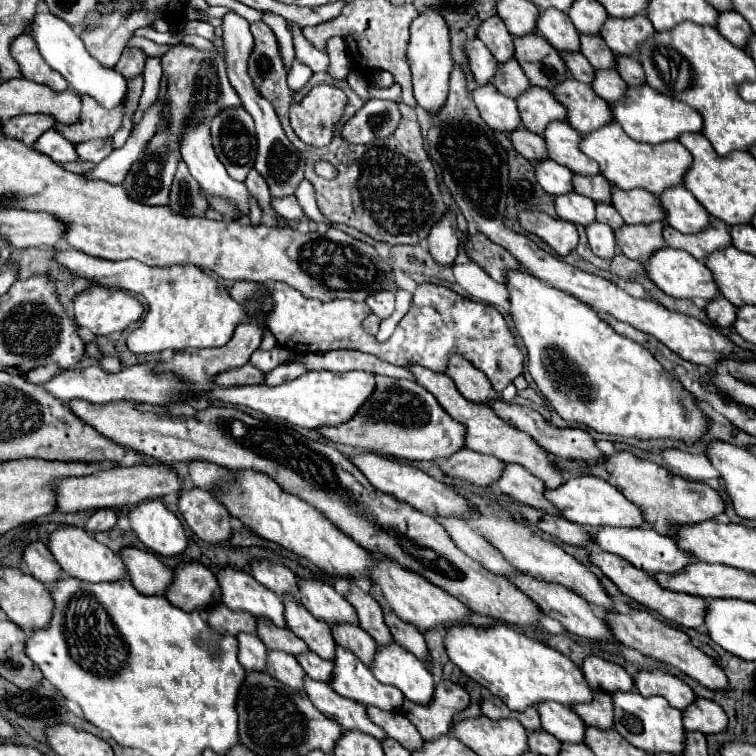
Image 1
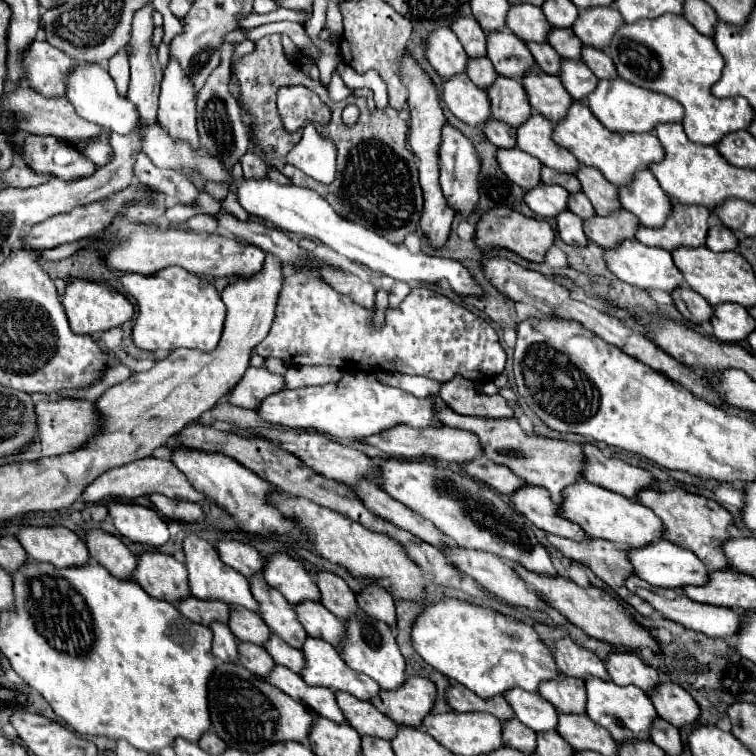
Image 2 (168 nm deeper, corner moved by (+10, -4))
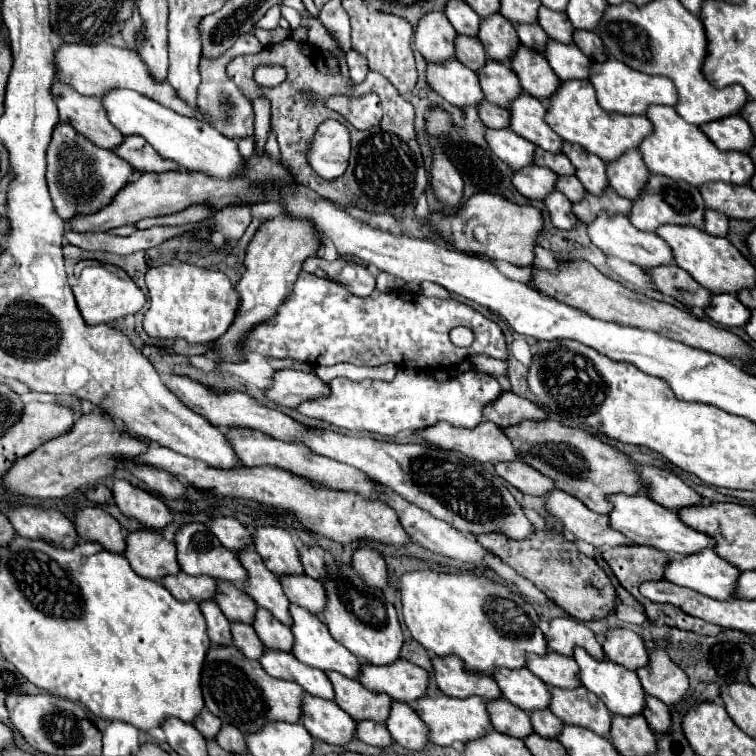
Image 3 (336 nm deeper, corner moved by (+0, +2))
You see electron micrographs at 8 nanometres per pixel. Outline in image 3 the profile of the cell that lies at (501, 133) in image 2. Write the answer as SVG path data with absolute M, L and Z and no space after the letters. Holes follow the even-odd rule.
M482 101L476 109L478 109L478 115L480 115L480 119L484 121L486 127L490 127L490 129L506 129L508 127L510 113L504 107Z

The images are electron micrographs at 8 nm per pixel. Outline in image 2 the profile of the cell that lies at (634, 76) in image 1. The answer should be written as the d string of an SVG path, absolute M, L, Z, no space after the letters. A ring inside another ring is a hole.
M584 47L582 49L582 61L592 69L592 73L598 79L616 79L618 77L618 71L614 71L612 59L604 51L600 51L600 49Z

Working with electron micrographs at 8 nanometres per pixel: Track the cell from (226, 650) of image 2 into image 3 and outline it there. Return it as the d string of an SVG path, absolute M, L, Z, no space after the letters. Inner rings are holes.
M214 601L200 603L200 611L206 619L206 633L214 645L232 645L232 633L230 633L230 621L224 617L224 613L214 605Z

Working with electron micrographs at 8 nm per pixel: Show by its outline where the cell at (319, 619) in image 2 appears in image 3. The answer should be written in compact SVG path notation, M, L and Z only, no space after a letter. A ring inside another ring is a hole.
M290 575L290 577L280 577L280 583L282 583L286 597L292 603L302 605L304 609L310 609L316 615L322 613L326 605L326 593L320 581L308 575Z

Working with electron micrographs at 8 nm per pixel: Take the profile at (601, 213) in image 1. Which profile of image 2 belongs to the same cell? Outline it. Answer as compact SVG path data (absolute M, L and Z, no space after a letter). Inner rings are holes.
M576 193L576 195L570 195L570 211L576 213L578 217L582 217L584 221L590 219L590 215L596 215L592 203L582 195L582 193Z

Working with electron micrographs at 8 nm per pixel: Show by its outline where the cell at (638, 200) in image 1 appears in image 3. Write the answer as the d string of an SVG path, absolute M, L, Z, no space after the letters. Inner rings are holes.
M568 141L562 143L562 153L572 161L574 169L576 169L574 175L580 179L580 183L584 185L584 189L588 193L596 195L608 187L606 163L598 155L592 155L584 147L572 145Z

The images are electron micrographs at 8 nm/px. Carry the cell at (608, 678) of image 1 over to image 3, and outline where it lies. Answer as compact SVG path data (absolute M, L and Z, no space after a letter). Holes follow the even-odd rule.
M572 617L552 619L548 631L544 633L544 637L546 637L546 643L550 645L548 649L552 649L552 651L556 651L560 655L572 657L574 647L580 645L596 659L604 657L602 645L598 643L596 635L584 623L580 623L580 621L572 619Z

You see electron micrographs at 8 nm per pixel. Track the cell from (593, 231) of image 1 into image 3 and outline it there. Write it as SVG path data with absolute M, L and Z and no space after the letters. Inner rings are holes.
M552 191L544 199L544 205L548 209L548 215L550 215L550 221L554 227L572 229L576 225L576 215L572 213L572 203L560 191Z

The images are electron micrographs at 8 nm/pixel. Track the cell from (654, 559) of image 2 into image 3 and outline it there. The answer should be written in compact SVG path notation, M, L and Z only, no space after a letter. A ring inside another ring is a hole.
M704 549L694 555L672 559L664 571L664 579L670 583L688 587L720 601L736 597L738 577L740 571L726 559L718 557L714 549Z

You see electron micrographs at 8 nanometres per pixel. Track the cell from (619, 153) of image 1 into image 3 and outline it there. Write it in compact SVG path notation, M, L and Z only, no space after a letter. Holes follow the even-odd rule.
M588 79L584 81L560 81L554 95L550 95L550 105L546 109L546 123L564 139L582 145L588 153L598 155L602 161L614 161L628 149L636 149L638 143L652 133L652 125L646 117L620 117L620 113L604 111Z

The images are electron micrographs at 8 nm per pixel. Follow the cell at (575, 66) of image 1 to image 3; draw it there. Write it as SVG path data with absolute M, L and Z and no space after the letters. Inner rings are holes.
M530 23L530 25L514 25L516 33L518 33L518 39L522 45L530 47L530 49L536 49L536 51L544 51L546 47L546 41L548 41L548 35L544 33L544 29L538 25L538 23Z

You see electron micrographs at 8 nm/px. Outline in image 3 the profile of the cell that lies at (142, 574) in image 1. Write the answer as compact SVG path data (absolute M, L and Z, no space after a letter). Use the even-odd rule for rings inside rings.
M84 507L76 511L76 531L84 541L96 541L112 553L124 553L126 539L120 523L100 507Z

